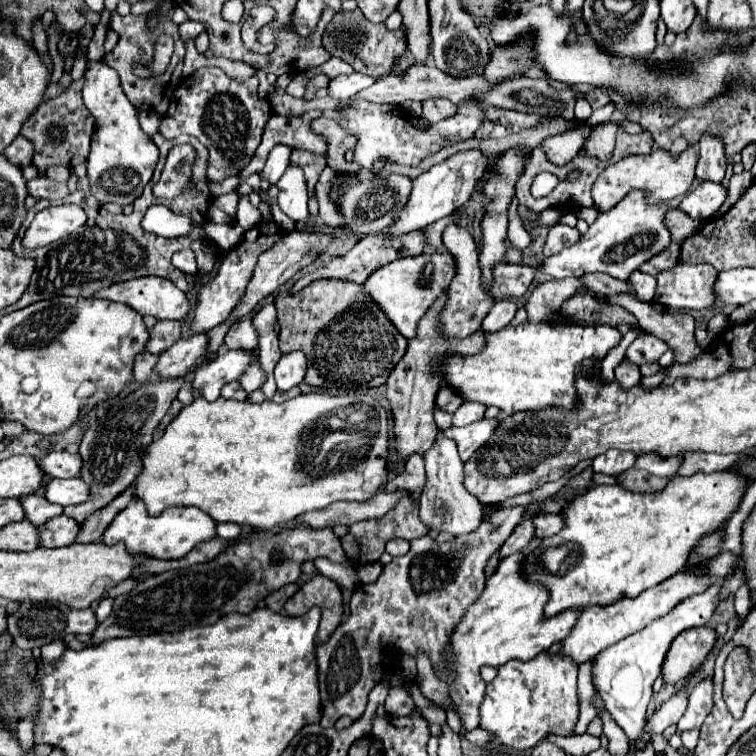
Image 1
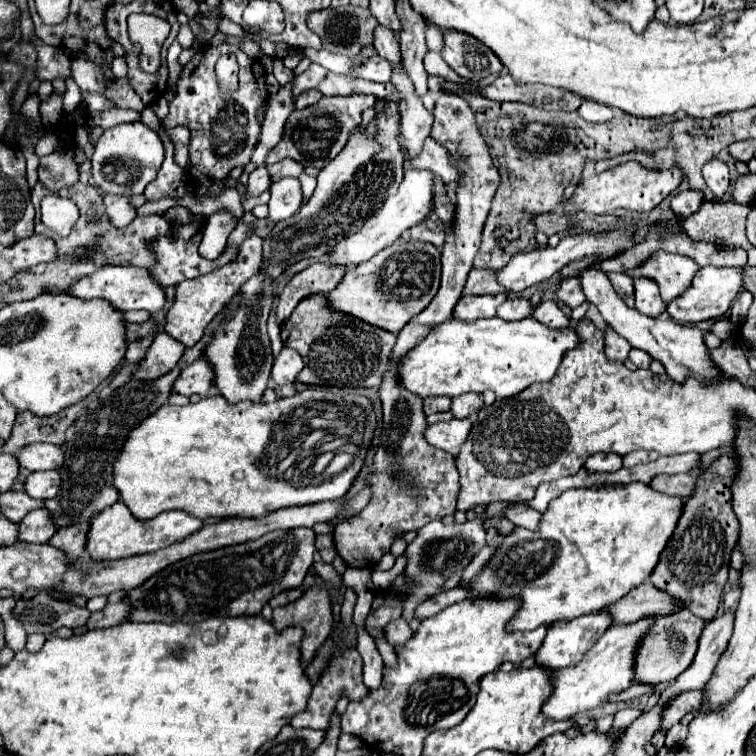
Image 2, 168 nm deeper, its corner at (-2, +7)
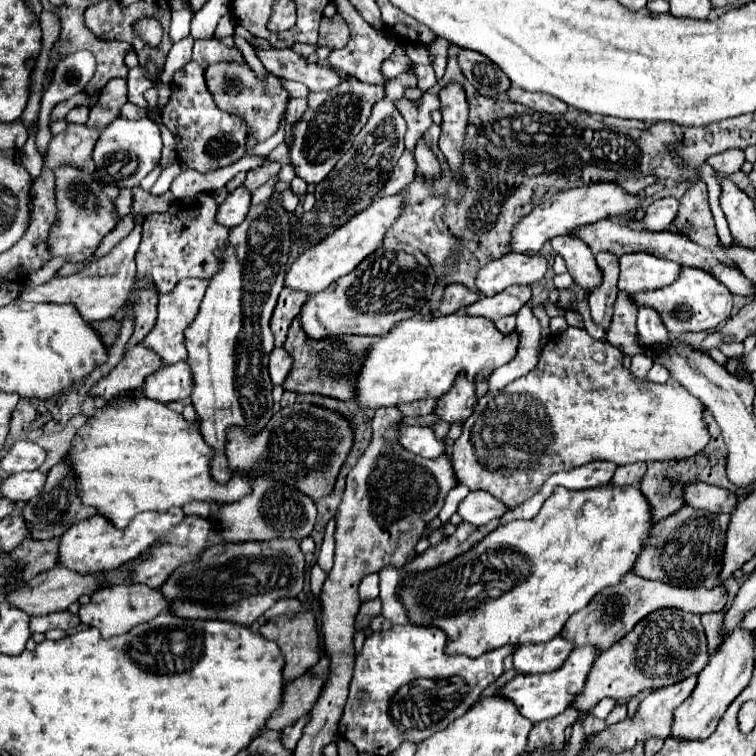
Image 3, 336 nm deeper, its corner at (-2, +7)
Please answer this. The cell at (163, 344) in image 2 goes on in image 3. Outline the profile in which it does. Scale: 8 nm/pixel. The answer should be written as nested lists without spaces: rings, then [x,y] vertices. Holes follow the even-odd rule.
[[[138,344],[138,346],[126,350],[124,360],[106,378],[102,378],[90,390],[90,394],[110,400],[110,398],[118,396],[122,390],[138,390],[138,388],[142,388],[146,376],[158,372],[160,366],[164,366],[164,364],[158,360],[158,356],[154,356],[154,352],[150,352],[150,348]]]

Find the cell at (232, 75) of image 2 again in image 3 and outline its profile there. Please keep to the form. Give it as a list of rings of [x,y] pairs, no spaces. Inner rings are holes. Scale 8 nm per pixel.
[[[214,64],[206,70],[206,84],[212,92],[216,104],[232,114],[238,114],[246,120],[248,130],[256,134],[258,140],[270,138],[280,124],[280,118],[286,110],[288,92],[282,88],[280,80],[276,76],[268,76],[268,82],[262,82],[256,78],[256,74],[248,66],[240,64]]]

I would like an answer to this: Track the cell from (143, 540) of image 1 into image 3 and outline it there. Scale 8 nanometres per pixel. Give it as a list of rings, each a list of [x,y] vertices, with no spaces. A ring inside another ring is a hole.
[[[143,512],[134,516],[134,520],[120,530],[120,528],[114,528],[110,520],[96,514],[88,520],[74,524],[68,532],[64,532],[60,542],[60,564],[80,574],[96,572],[96,570],[112,570],[128,560],[134,560],[138,554],[142,554],[146,548],[158,542],[158,538],[170,532],[170,528],[176,526],[178,525],[172,524],[169,513],[160,515],[155,512]]]

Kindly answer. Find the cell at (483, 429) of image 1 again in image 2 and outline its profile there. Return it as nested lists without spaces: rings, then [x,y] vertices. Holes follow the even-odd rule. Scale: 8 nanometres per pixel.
[[[450,420],[450,422],[438,422],[424,430],[424,438],[434,448],[440,448],[444,452],[450,452],[452,456],[458,456],[462,442],[466,442],[466,436],[470,432],[470,420]]]

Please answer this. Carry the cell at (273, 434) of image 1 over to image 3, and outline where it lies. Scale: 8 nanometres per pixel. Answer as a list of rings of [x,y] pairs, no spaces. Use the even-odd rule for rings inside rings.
[[[96,398],[96,408],[76,432],[68,458],[80,478],[78,490],[82,502],[98,508],[116,528],[126,528],[142,512],[166,514],[170,508],[182,508],[194,500],[212,504],[236,502],[252,492],[252,476],[272,476],[312,500],[320,500],[334,490],[352,444],[354,428],[350,418],[312,402],[294,402],[276,412],[270,424],[256,434],[244,428],[230,428],[226,432],[224,448],[232,478],[220,484],[210,474],[214,450],[210,450],[200,432],[200,420],[188,422],[182,414],[150,398],[140,398],[138,402],[120,400],[114,406]],[[308,452],[322,452],[326,468],[308,468]]]

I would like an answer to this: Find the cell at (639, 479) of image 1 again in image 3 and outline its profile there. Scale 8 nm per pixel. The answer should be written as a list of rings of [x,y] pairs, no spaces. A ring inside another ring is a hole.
[[[688,482],[682,486],[682,498],[688,506],[698,510],[710,510],[714,514],[732,512],[736,506],[736,494],[718,486],[710,486],[704,482]]]

